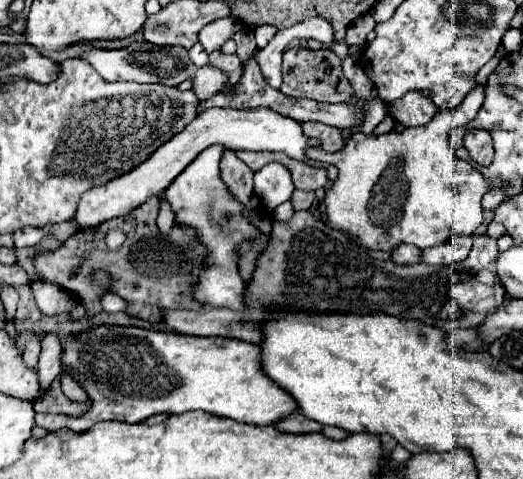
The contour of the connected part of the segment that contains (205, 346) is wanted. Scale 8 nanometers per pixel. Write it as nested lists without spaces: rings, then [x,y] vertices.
[[[95,326],[67,340],[61,362],[63,372],[69,372],[93,398],[93,406],[81,418],[37,414],[37,426],[49,432],[61,428],[85,432],[95,422],[103,420],[133,424],[159,412],[183,414],[189,410],[205,410],[245,424],[271,426],[297,410],[297,402],[291,394],[279,388],[279,384],[269,380],[261,370],[261,346],[243,340],[193,338],[133,326]]]

